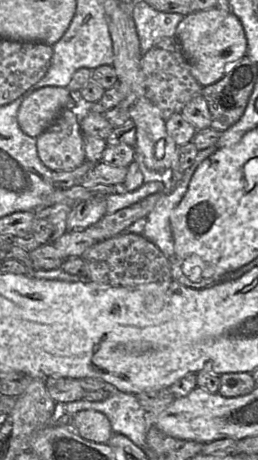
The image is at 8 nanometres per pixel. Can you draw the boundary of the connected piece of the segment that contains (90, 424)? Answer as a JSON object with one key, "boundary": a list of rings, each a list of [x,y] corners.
{"boundary":[[[83,409],[72,418],[73,428],[84,439],[107,443],[113,435],[108,417],[96,410]]]}

